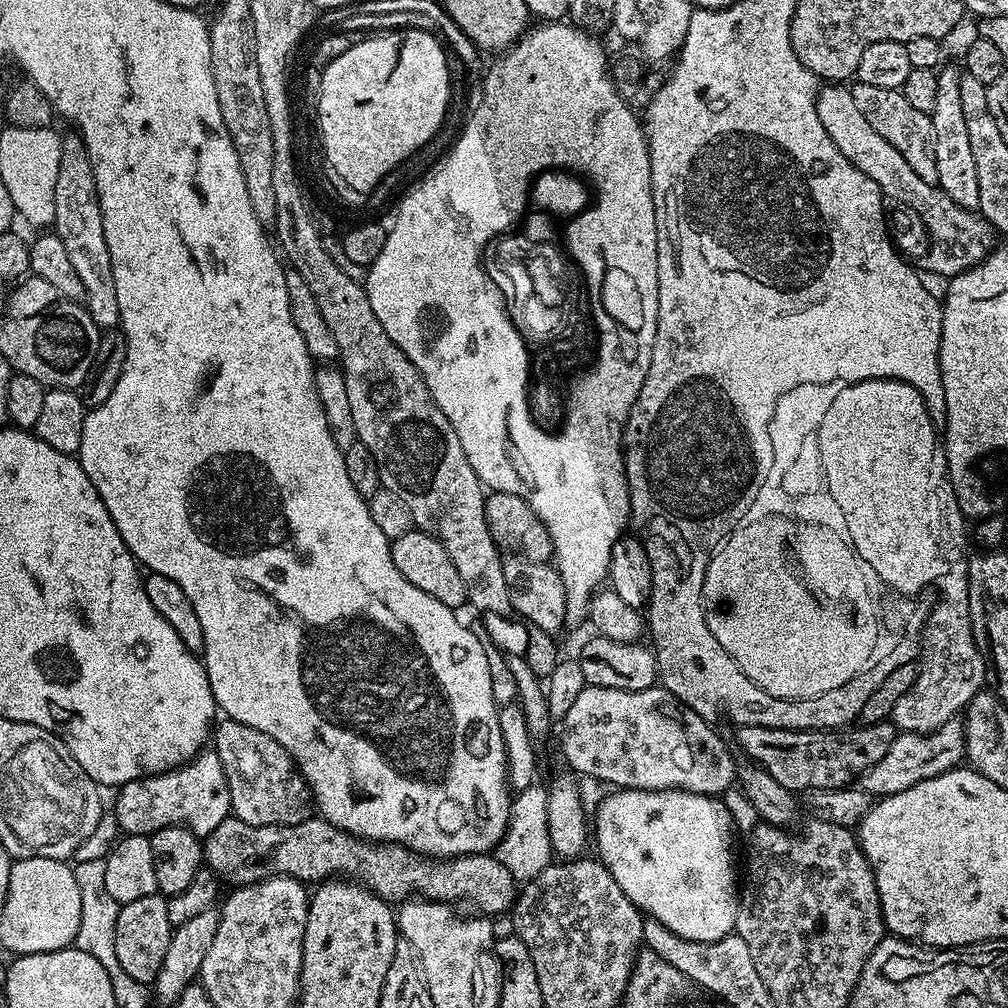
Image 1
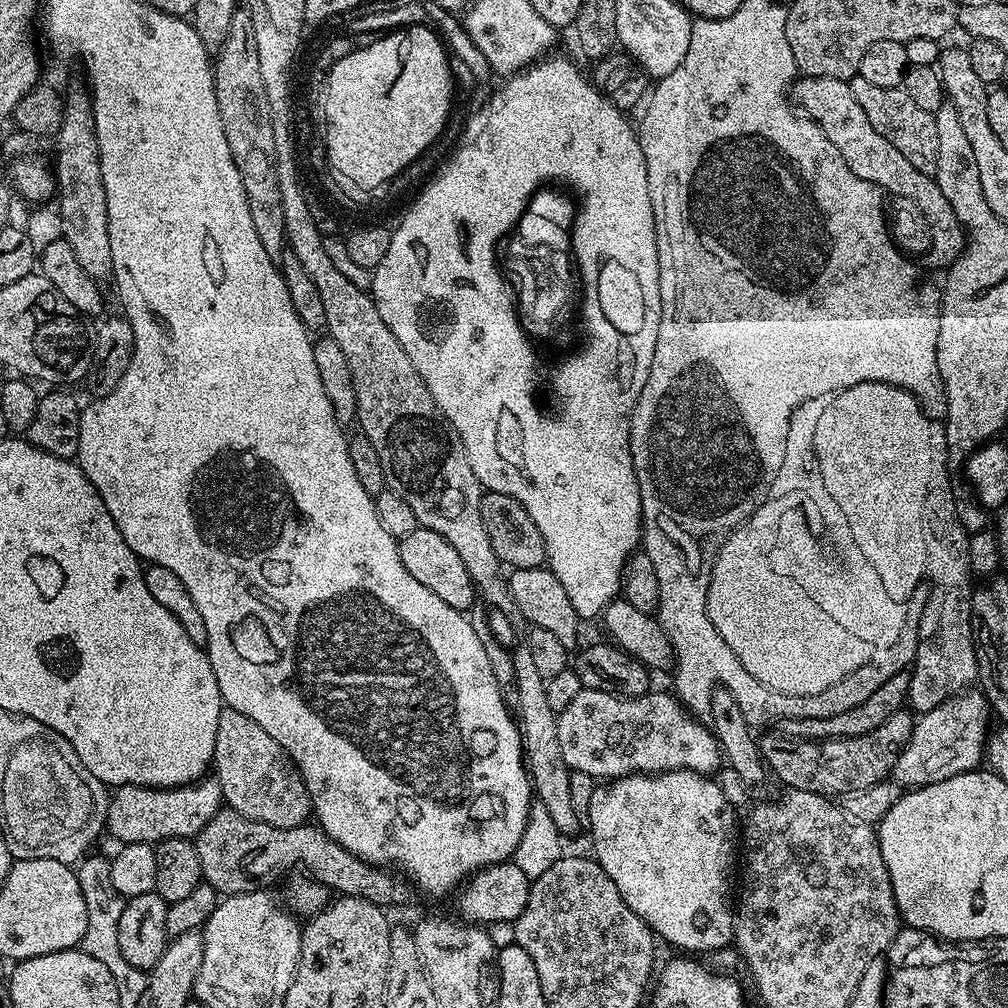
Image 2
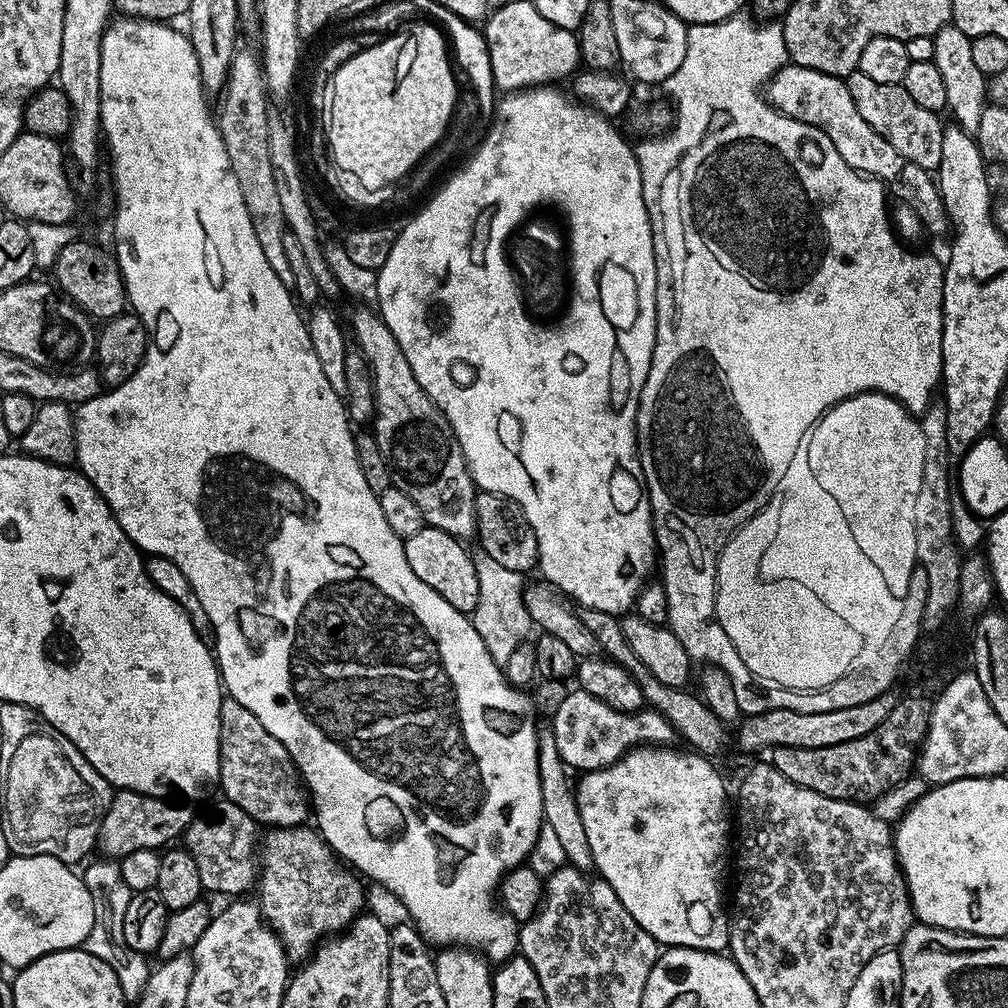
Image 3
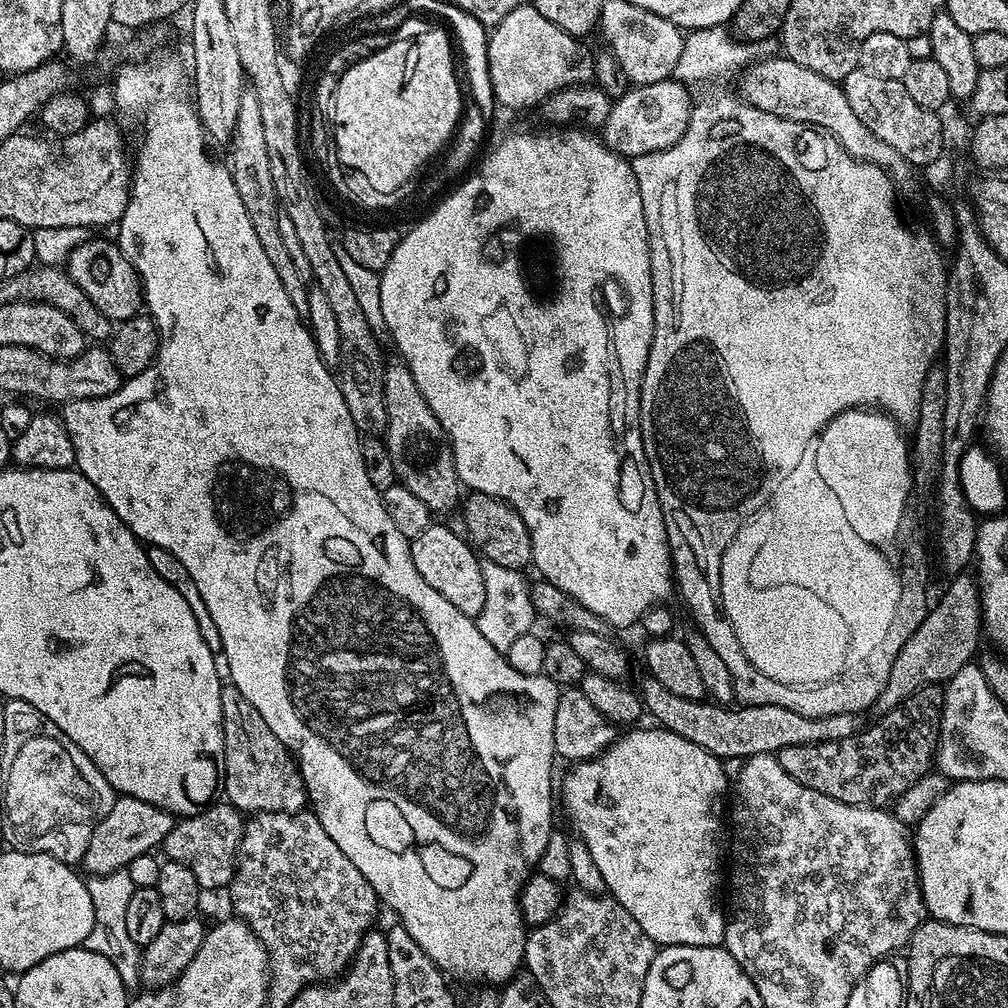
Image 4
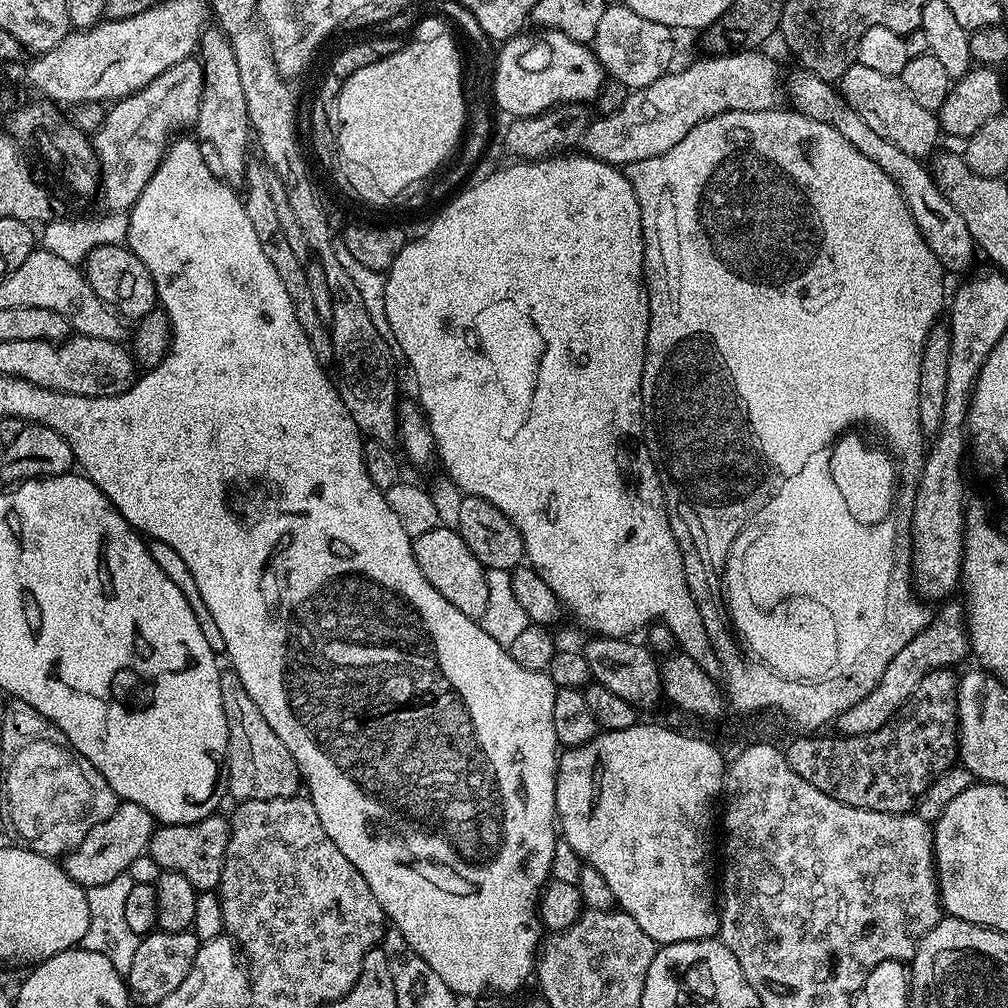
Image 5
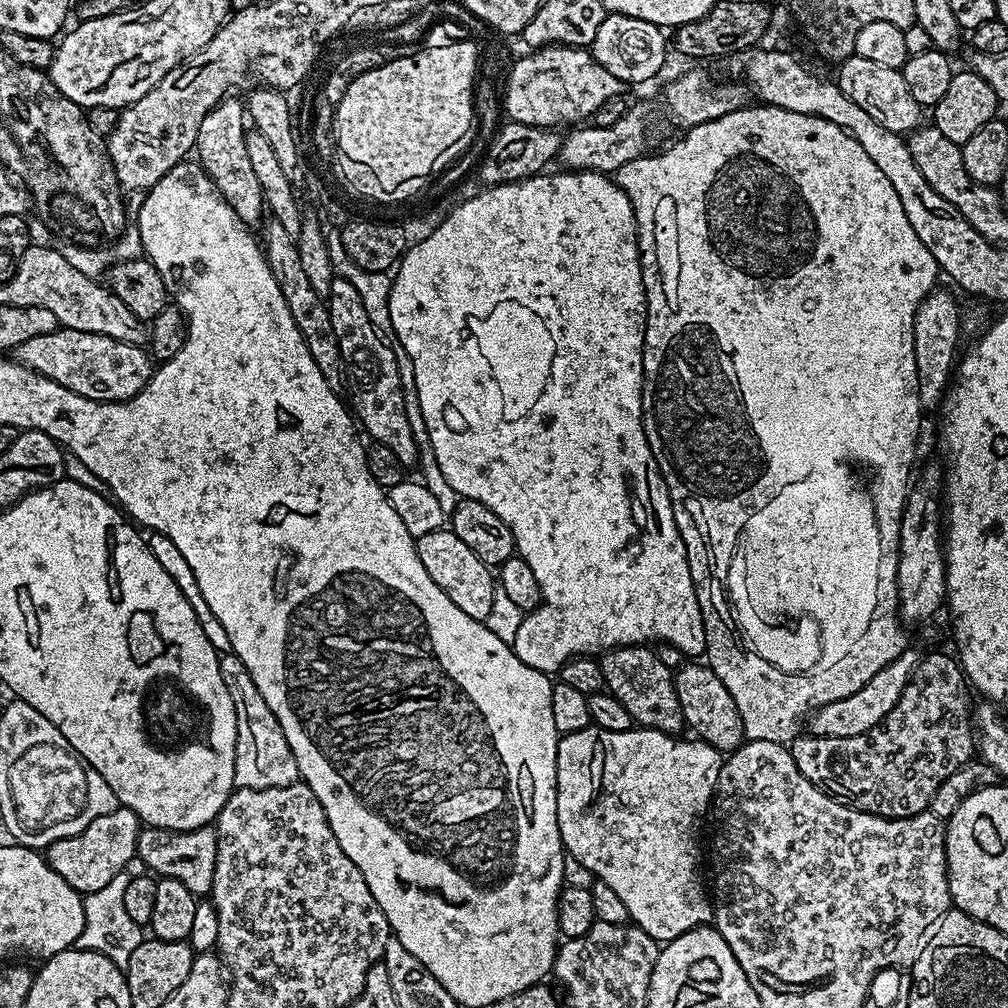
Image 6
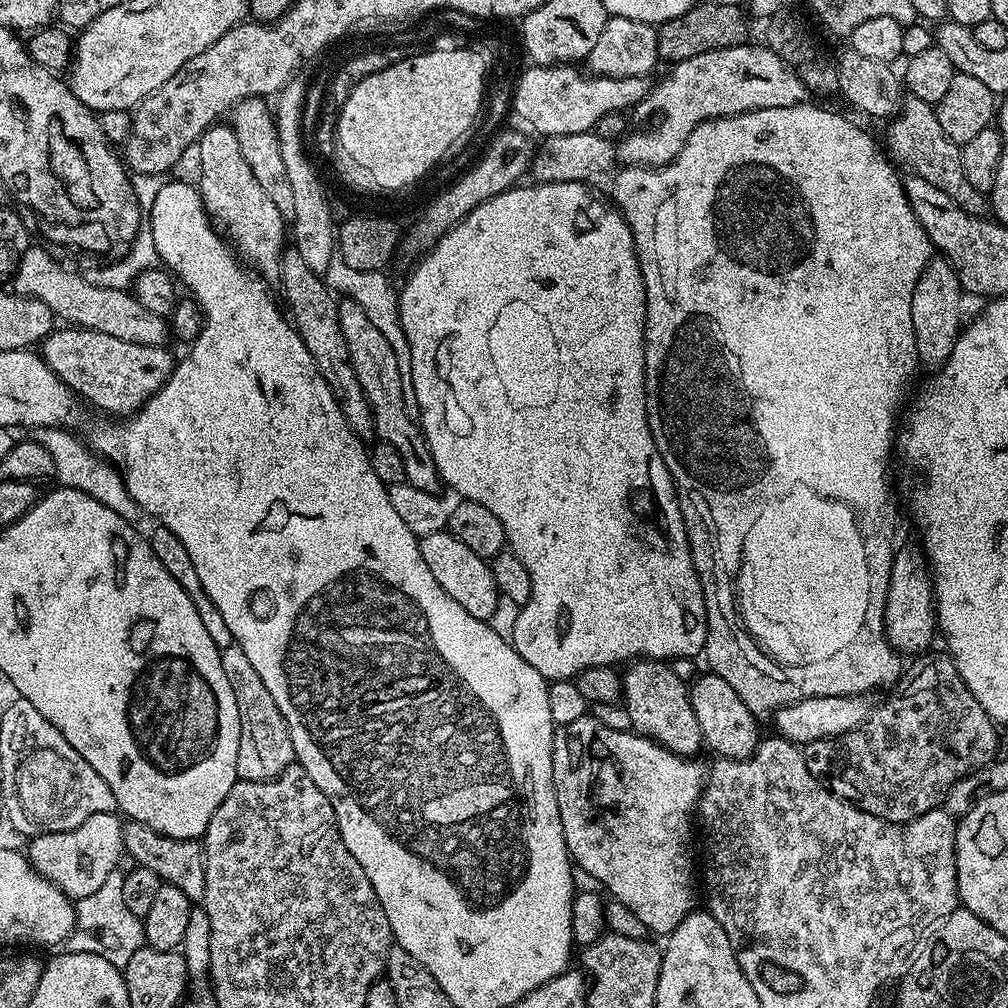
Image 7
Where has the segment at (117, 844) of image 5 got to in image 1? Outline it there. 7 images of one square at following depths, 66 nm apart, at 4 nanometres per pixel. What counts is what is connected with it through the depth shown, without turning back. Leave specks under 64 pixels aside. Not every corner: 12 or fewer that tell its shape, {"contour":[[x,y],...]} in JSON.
{"contour":[[215,750],[119,785],[121,833],[209,836],[232,812]]}

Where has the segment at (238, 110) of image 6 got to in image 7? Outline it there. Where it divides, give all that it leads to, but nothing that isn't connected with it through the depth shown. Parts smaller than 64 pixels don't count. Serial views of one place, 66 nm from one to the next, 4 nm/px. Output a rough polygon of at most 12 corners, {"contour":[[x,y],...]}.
{"contour":[[217,122],[200,135],[208,219],[261,277],[279,277],[286,221]]}

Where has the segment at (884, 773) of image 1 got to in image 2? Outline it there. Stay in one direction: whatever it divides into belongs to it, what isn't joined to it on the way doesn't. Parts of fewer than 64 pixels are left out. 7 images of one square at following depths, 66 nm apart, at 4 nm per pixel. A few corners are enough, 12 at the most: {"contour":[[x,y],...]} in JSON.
{"contour":[[979,690],[923,713],[891,779],[921,788],[975,772],[990,735]]}

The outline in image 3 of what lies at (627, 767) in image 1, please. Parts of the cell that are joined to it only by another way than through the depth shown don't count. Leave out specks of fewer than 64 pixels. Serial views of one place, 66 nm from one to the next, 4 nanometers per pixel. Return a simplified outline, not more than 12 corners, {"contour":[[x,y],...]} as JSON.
{"contour":[[565,691],[550,729],[580,774],[637,745],[668,746],[660,712],[614,710]]}

